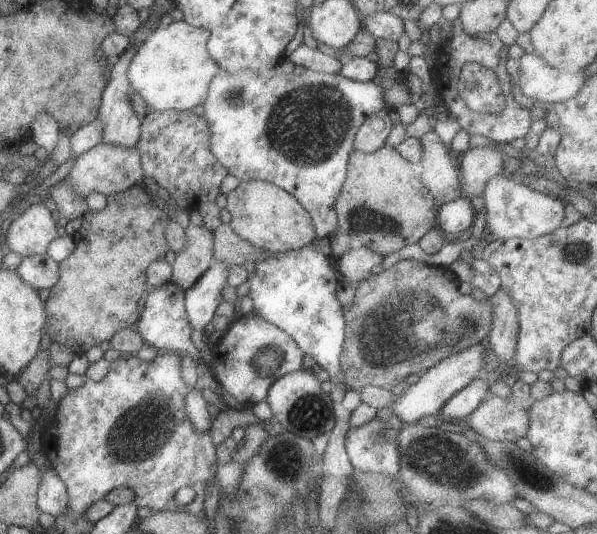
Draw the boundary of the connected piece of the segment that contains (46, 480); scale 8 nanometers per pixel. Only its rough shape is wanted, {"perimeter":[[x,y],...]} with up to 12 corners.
{"perimeter":[[51,466],[40,473],[39,511],[59,517],[67,509],[65,484]]}

